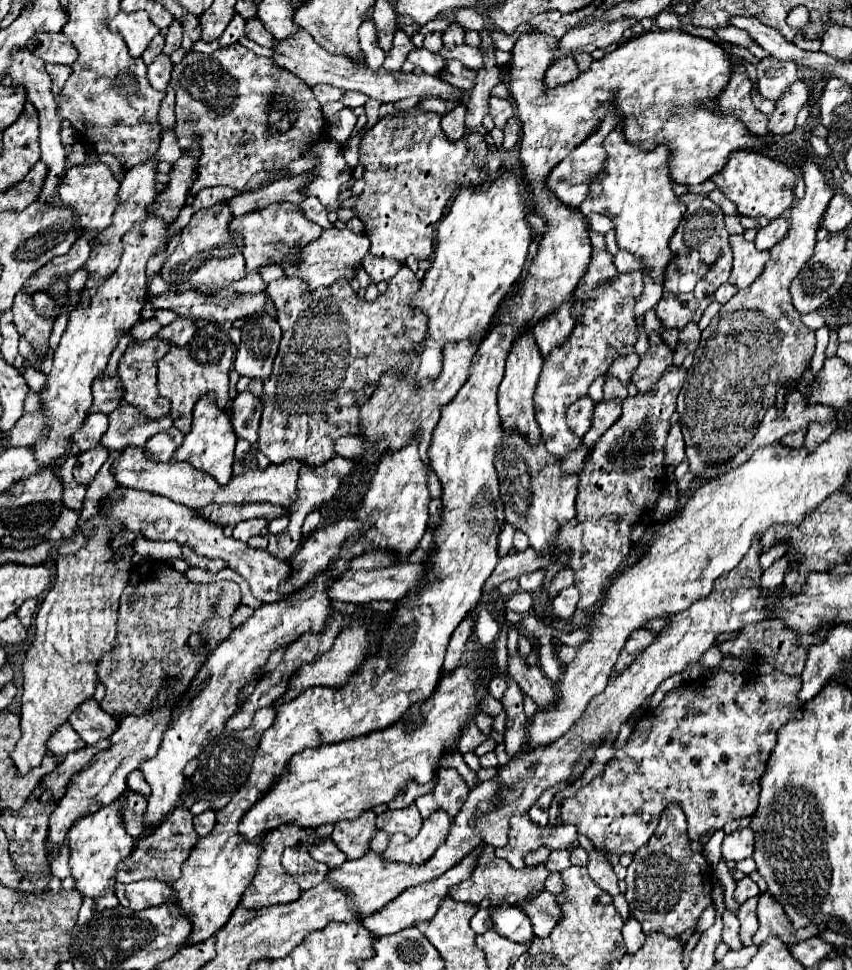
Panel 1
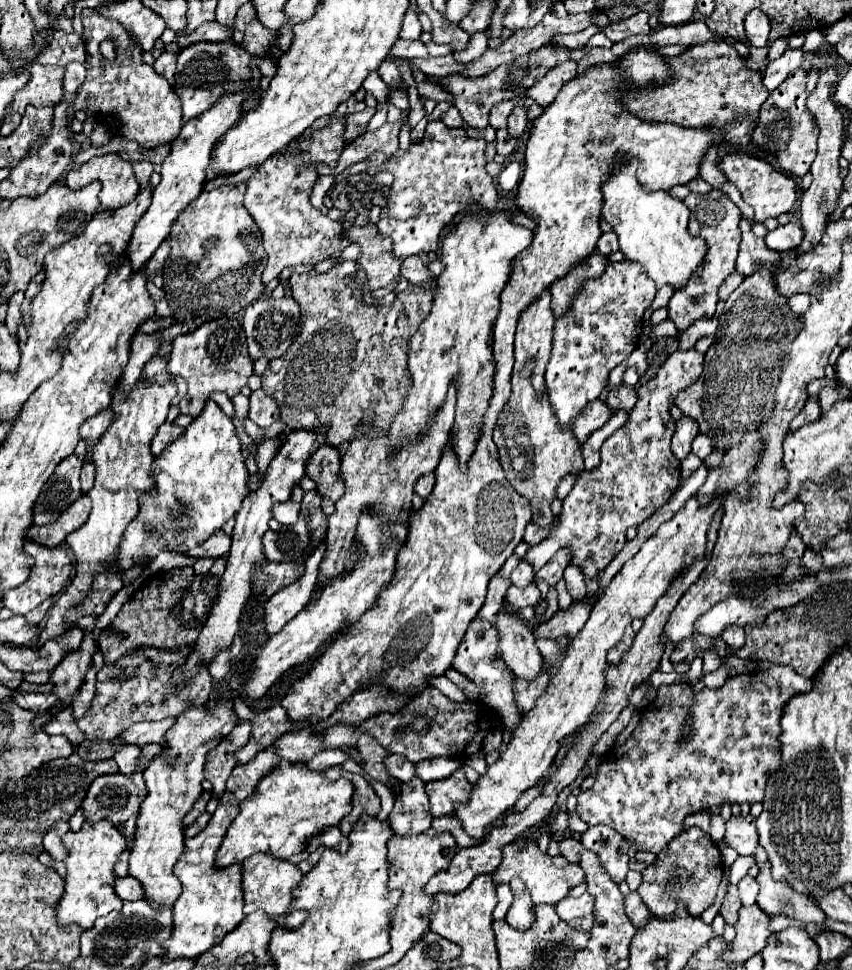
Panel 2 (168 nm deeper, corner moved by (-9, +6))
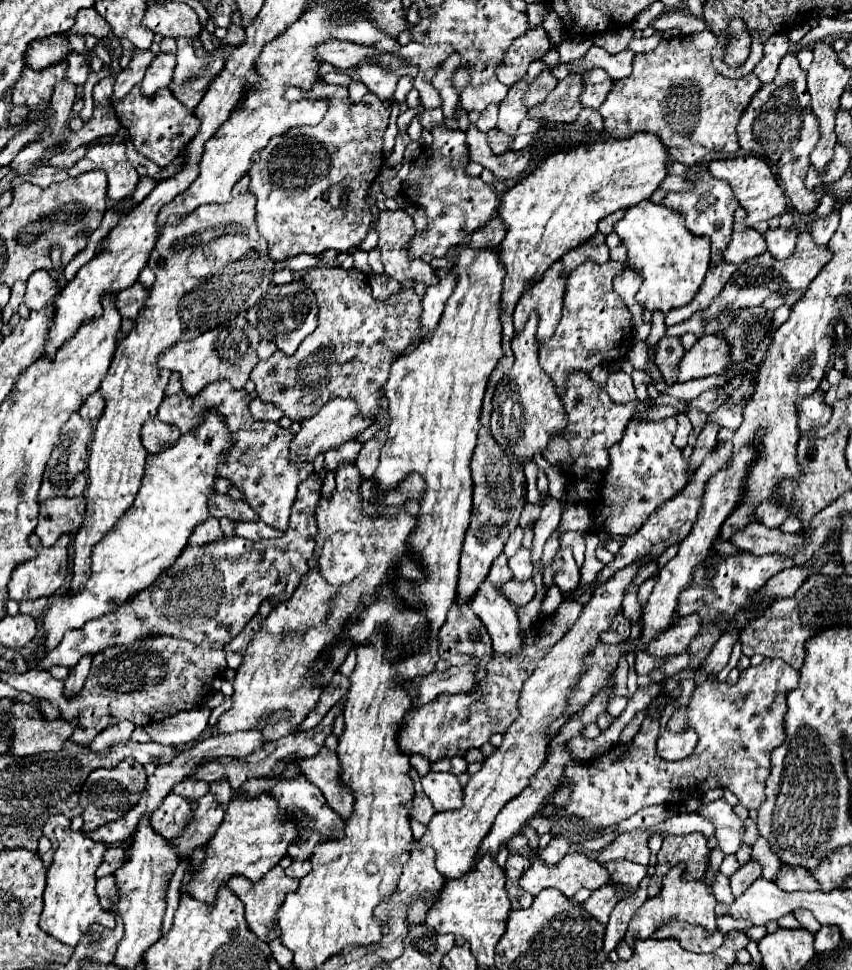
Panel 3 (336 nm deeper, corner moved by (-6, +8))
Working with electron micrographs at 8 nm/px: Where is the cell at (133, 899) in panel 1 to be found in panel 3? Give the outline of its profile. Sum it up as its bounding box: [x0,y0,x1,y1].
[96,875,118,909]

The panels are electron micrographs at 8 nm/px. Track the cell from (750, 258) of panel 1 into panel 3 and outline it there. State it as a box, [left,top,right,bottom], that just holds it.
[722,207,766,265]

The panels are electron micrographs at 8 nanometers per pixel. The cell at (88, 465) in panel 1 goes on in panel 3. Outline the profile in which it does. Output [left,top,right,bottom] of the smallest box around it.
[66,473,88,497]

